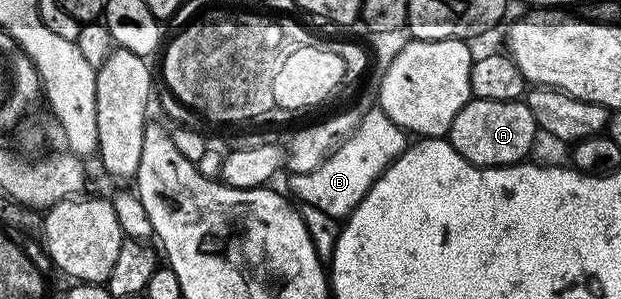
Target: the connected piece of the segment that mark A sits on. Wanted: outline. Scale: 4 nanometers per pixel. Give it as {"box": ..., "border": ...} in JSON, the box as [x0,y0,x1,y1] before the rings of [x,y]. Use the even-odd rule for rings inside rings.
{"box":[447,98,539,168],"border":[[[473,98],[458,112],[447,135],[454,149],[470,164],[480,168],[506,167],[524,161],[536,138],[539,127],[526,101],[494,102]]]}

